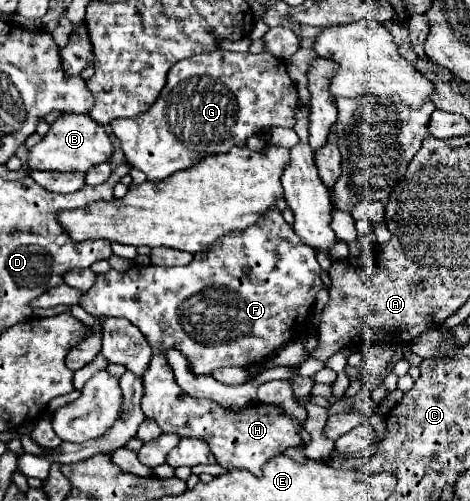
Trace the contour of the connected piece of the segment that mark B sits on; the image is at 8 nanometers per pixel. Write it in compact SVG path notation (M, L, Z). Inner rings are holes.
M61 115L49 129L49 133L29 149L29 167L39 171L81 171L87 173L97 163L109 161L113 155L113 143L103 125L89 115Z

